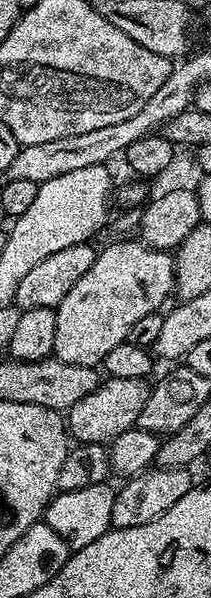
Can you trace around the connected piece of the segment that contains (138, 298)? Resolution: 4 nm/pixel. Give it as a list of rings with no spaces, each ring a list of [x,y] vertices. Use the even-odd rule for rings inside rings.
[[[140,240],[106,245],[98,253],[95,264],[87,268],[75,288],[55,307],[53,354],[67,364],[100,367],[111,348],[127,341],[137,321],[162,309],[176,285],[177,267],[170,251],[153,250]]]

